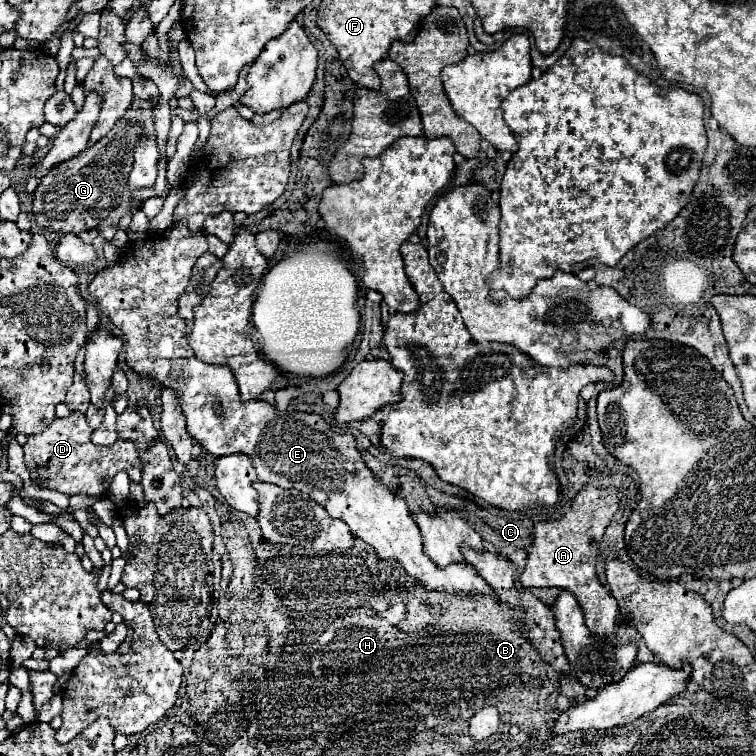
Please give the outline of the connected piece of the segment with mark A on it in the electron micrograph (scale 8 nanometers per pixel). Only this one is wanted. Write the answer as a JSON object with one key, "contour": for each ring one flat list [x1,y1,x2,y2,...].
{"contour":[[583,486,573,498,567,514,563,514,559,520,535,524,527,566,519,576,523,588,553,586,553,588,569,590,583,608,587,628,597,636,611,636,617,626,617,614,619,614,615,598,605,590,605,586,599,582,595,572,599,542,617,506,619,506,619,498,615,488]]}

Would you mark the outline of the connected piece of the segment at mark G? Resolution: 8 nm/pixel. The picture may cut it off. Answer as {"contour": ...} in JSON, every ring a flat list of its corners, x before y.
{"contour":[[137,98,137,104,131,104,125,118,113,126,113,132,109,132,109,136,85,148,73,160,61,164,61,168,53,168,53,172,49,172,49,176,45,176,45,180,41,180,41,184,35,190,35,200,33,200,35,224,43,230,47,228,63,230,79,236,81,232,93,230,103,218,107,218,107,214,113,208,117,208,125,196,127,174,129,168,133,166,133,148,137,136,141,132,155,134,151,118,151,112,155,108,157,102]]}

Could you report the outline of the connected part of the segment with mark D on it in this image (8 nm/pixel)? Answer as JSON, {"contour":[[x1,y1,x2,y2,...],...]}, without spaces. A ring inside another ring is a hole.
{"contour":[[73,412,67,418,55,418,43,432,27,436,27,442,23,446,25,452,25,466,31,472,31,482,37,484,39,476,35,474,35,468,43,466,47,468,47,488,63,492,67,496,73,494,89,494,89,496,103,496,107,494,113,478,121,470,129,470,131,466,137,466,141,470,141,460,137,456,137,448,131,440,117,440,113,446,95,446,91,442,91,428,81,412]]}

